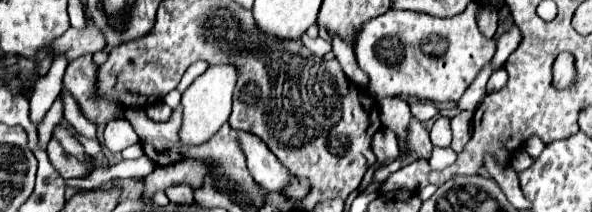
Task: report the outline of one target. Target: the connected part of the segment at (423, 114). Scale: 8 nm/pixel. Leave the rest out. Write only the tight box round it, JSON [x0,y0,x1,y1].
[410,101,438,121]

